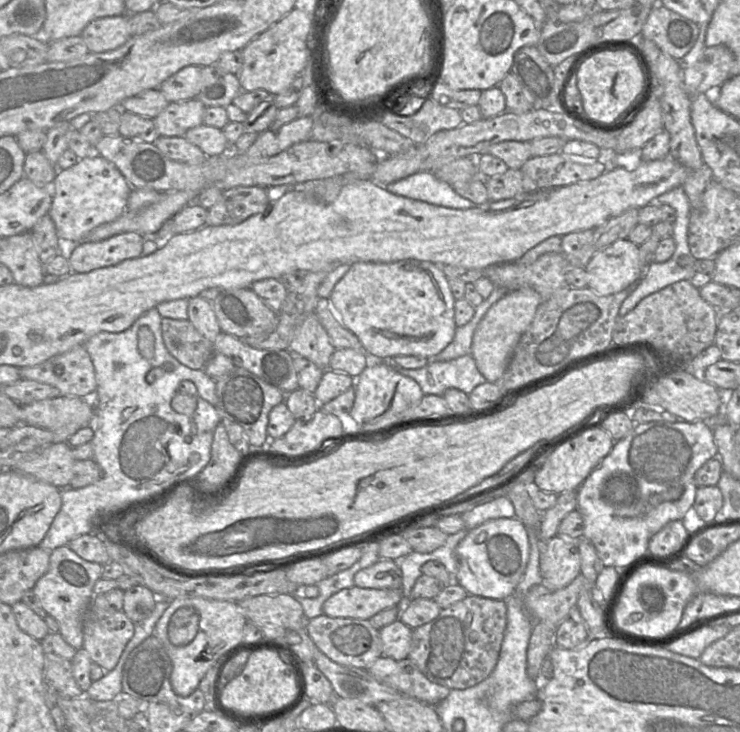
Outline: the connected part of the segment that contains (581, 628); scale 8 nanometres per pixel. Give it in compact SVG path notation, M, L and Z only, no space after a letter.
M577 606L560 622L554 633L554 646L576 649L588 641L588 629Z

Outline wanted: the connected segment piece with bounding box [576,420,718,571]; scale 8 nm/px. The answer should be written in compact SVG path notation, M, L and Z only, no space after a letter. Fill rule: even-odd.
M696 420L693 422L666 422L652 421L648 423L635 424L634 429L627 436L614 442L609 454L599 463L599 465L589 474L585 481L577 490L577 508L583 518L584 531L583 538L589 540L594 545L596 552L604 567L620 568L630 565L638 557L648 552L648 543L653 535L659 532L667 523L675 520L682 521L686 513L693 507L697 486L694 483L695 472L709 459L718 457L718 449L714 441L712 427L708 421ZM682 486L683 494L677 501L667 501L663 499L663 494L670 488Z

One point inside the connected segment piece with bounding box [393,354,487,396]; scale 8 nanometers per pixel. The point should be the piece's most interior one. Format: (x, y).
(436, 377)

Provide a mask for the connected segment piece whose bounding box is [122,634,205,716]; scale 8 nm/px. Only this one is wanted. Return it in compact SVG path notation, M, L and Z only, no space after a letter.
M153 634L146 638L129 654L122 672L122 693L144 702L164 703L175 711L184 712L190 716L199 714L205 708L203 692L197 688L189 696L177 695L171 685L172 662L160 640Z

